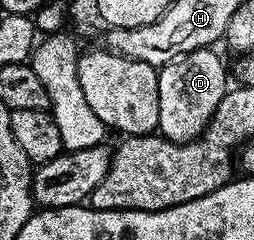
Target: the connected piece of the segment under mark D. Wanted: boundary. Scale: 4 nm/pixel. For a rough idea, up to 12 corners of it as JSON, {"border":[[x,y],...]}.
{"border":[[213,47],[158,69],[157,131],[187,144],[228,91]]}

